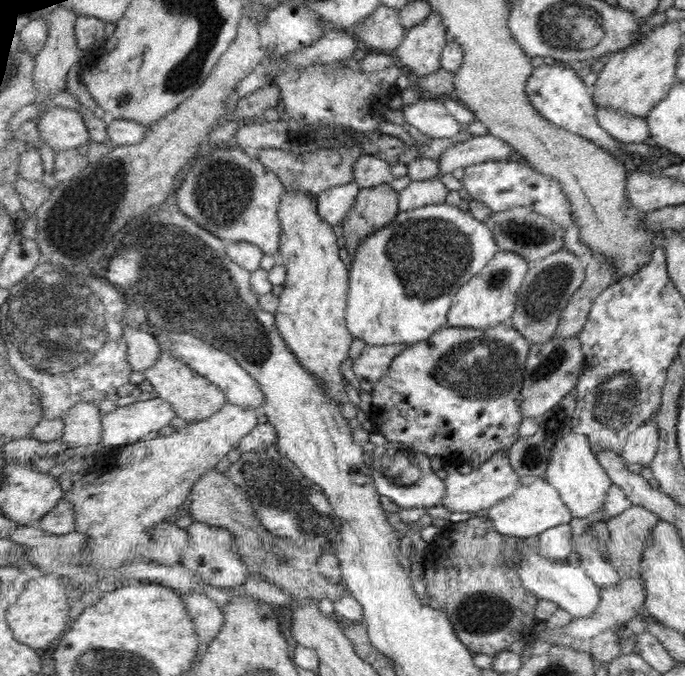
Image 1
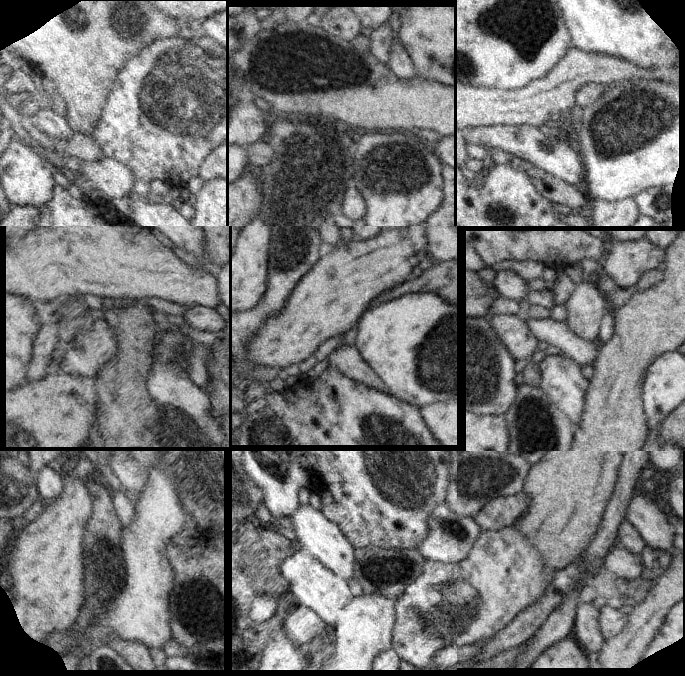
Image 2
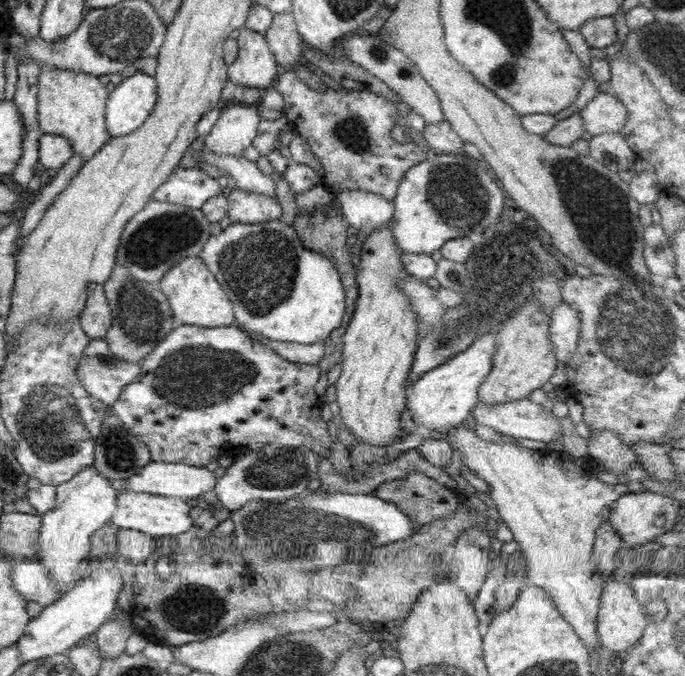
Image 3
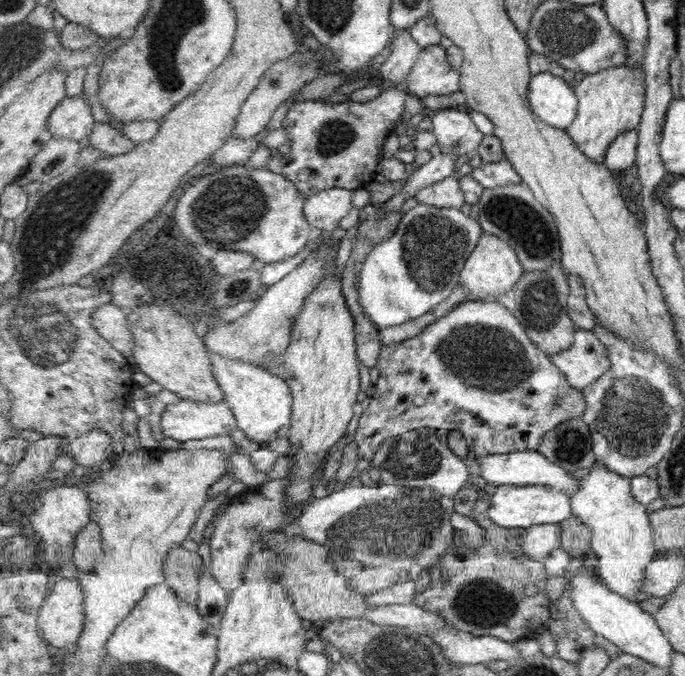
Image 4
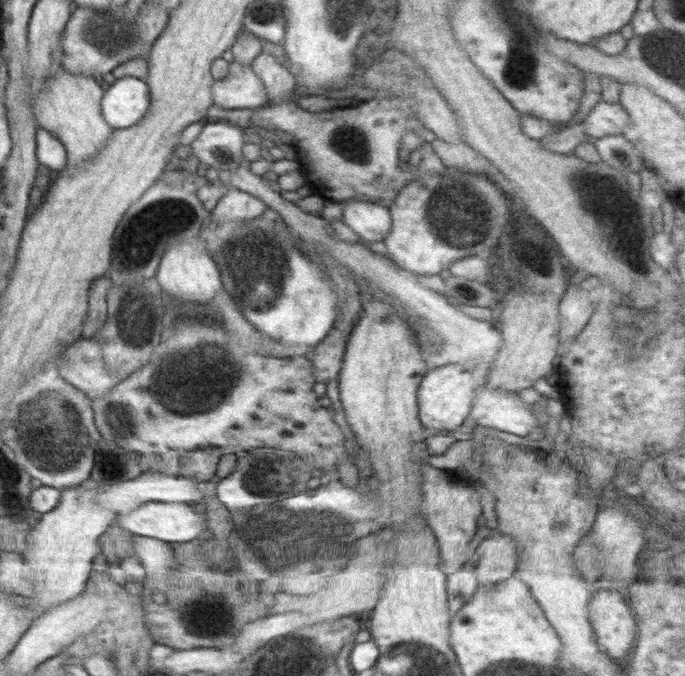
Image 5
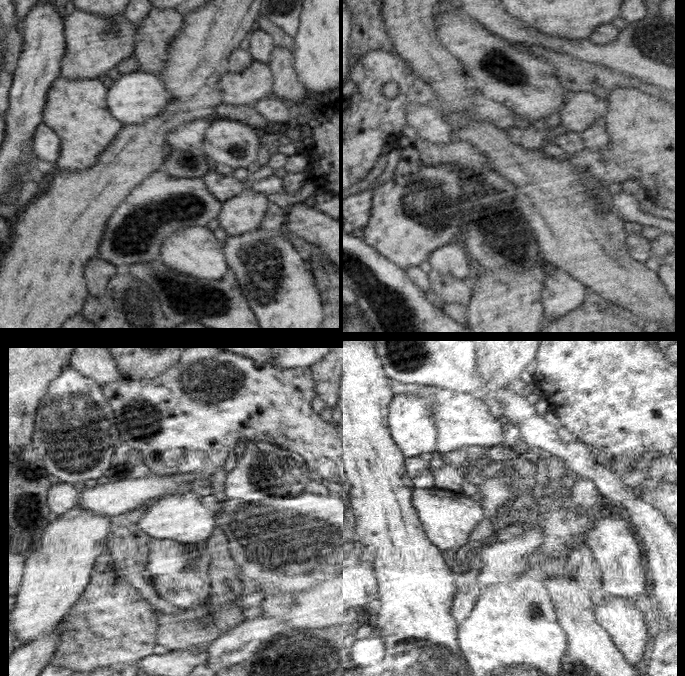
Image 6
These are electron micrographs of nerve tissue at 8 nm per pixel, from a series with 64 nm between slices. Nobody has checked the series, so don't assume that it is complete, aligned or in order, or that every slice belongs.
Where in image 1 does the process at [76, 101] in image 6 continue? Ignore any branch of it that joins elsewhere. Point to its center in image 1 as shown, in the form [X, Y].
[635, 81]

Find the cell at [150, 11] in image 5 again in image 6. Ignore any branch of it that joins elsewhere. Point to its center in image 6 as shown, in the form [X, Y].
[152, 38]

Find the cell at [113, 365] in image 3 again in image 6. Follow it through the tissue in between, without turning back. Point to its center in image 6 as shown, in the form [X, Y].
[92, 359]

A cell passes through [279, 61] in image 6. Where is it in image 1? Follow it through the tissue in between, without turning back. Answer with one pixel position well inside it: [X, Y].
[382, 32]

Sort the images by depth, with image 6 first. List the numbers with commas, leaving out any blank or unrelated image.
6, 5, 4, 3, 2, 1

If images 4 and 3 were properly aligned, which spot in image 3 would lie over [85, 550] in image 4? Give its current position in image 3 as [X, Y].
[604, 557]

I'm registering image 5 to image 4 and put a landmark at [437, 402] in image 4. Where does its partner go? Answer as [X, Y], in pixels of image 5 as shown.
[245, 426]

